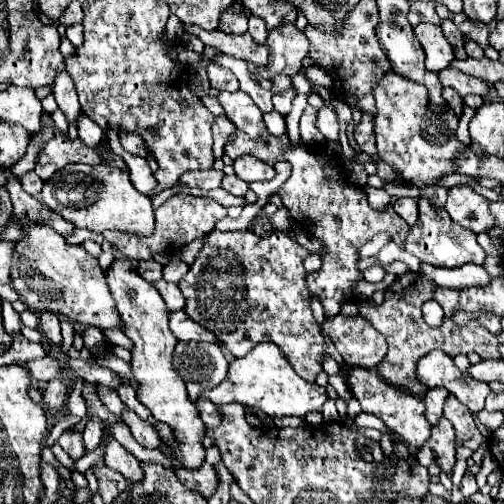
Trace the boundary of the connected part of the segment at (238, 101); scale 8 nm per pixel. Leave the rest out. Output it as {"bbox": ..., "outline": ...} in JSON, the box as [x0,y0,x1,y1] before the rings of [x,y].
{"bbox":[217,92,265,136],"outline":[[[221,92],[217,100],[223,106],[225,116],[249,136],[257,136],[257,132],[265,128],[263,112],[249,100],[249,96],[245,96],[245,92]]]}

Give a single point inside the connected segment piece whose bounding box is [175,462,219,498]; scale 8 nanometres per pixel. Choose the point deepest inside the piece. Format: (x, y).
(205, 480)

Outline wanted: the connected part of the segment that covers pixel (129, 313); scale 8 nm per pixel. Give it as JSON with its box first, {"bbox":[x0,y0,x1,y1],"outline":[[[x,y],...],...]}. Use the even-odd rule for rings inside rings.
{"bbox":[107,260,205,470],"outline":[[[113,260],[109,272],[107,272],[107,284],[109,292],[117,304],[119,318],[123,322],[123,334],[133,342],[131,350],[131,372],[135,376],[137,388],[137,400],[151,412],[151,416],[157,422],[163,422],[173,432],[173,446],[169,448],[169,456],[185,470],[197,470],[205,462],[205,424],[199,416],[197,406],[191,402],[185,382],[181,376],[177,376],[173,368],[173,350],[177,344],[177,338],[169,330],[169,310],[165,308],[165,302],[161,300],[159,292],[153,288],[151,282],[145,282],[137,272],[133,272],[133,266],[129,260]]]}

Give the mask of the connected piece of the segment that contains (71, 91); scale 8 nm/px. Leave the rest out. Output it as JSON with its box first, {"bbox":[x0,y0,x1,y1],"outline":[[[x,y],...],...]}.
{"bbox":[53,70,79,122],"outline":[[[63,70],[57,72],[57,78],[53,82],[53,96],[59,104],[59,108],[65,112],[67,120],[69,122],[75,122],[77,116],[79,116],[79,100],[77,100],[77,94],[75,94],[75,88],[73,88],[73,80],[69,74],[65,74]]]}

